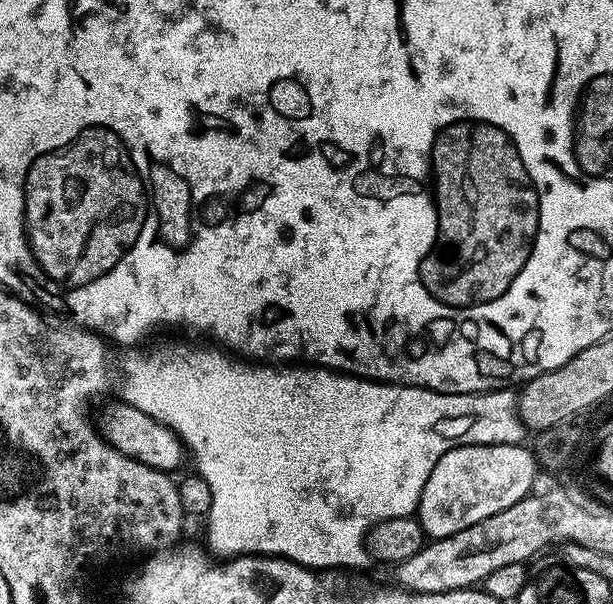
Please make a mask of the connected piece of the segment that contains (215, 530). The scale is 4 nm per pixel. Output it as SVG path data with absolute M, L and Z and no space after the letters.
M163 344L160 348L151 348L148 352L139 352L143 350L131 350L127 357L123 360L123 396L122 403L129 406L137 406L137 410L142 410L145 414L149 414L149 418L157 418L157 422L161 422L161 426L167 426L169 430L173 430L173 434L177 434L182 440L184 449L189 453L189 460L195 463L194 471L198 476L203 478L209 484L210 493L212 494L212 505L209 506L205 521L207 521L207 544L216 557L230 558L232 556L250 556L252 554L262 554L264 556L282 556L285 560L292 560L294 564L300 564L306 568L314 568L316 570L347 570L343 568L363 568L366 564L372 563L371 553L367 551L365 543L368 532L377 522L385 522L389 518L401 518L402 516L410 516L419 507L419 499L425 490L425 486L431 480L433 474L433 466L437 466L437 462L449 450L460 448L463 444L523 444L523 432L525 433L525 425L523 419L519 417L519 406L517 403L516 393L503 392L507 390L487 390L482 392L470 392L469 394L449 394L448 392L434 392L428 388L414 388L408 384L384 384L378 380L369 380L362 376L348 376L345 372L337 372L329 368L320 368L318 366L276 366L271 362L248 362L243 358L236 358L234 355L228 354L222 347L211 346L215 348L194 348L191 344Z

